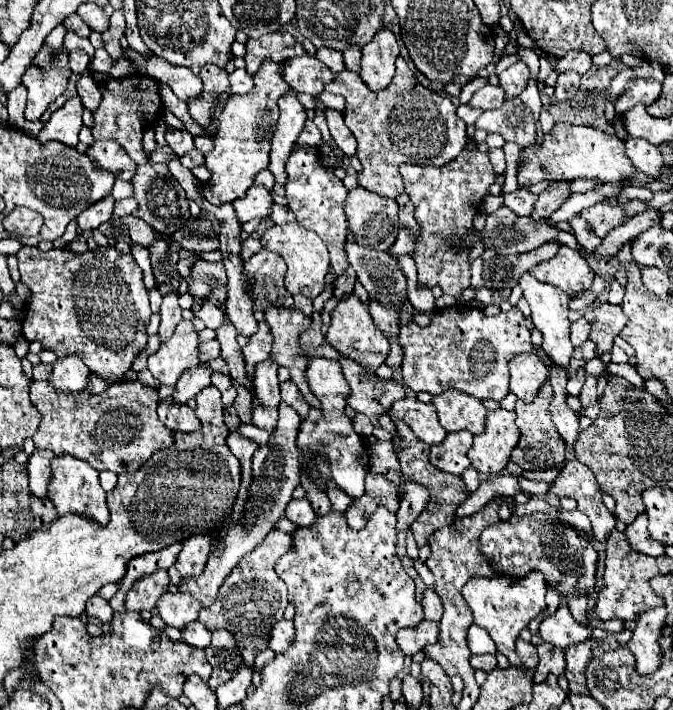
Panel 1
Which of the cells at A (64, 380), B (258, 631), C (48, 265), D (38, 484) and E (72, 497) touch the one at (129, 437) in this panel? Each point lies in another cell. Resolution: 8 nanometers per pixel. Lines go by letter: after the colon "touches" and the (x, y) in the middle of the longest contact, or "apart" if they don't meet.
A: touches (63, 390)
B: apart
C: touches (116, 381)
D: touches (47, 448)
E: touches (80, 459)

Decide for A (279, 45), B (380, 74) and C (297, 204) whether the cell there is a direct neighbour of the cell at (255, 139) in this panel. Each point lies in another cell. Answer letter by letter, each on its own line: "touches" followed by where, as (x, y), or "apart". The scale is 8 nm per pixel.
A: touches (266, 60)
B: apart
C: apart

